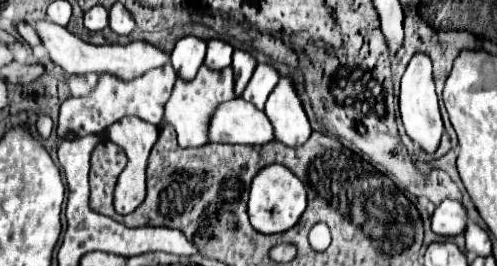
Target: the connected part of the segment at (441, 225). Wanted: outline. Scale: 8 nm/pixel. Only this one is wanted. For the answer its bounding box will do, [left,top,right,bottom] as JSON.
[431,199,465,235]

